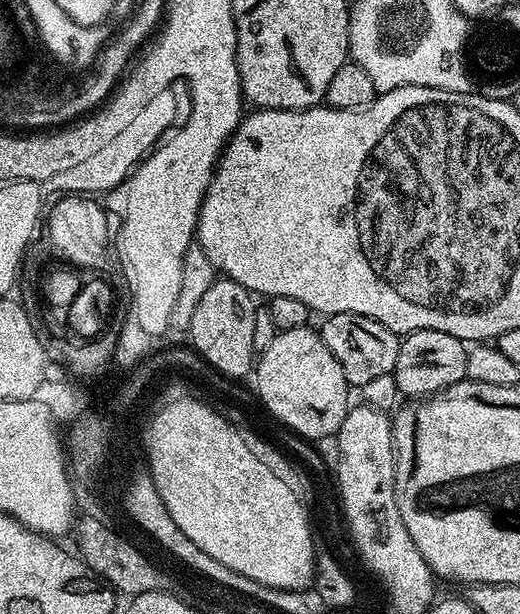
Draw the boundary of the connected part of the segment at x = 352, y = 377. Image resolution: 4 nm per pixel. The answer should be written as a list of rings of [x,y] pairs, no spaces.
[[[339,313],[326,316],[319,325],[323,344],[337,359],[348,386],[361,389],[365,383],[385,374],[392,374],[397,363],[400,336],[372,318],[360,314]]]

